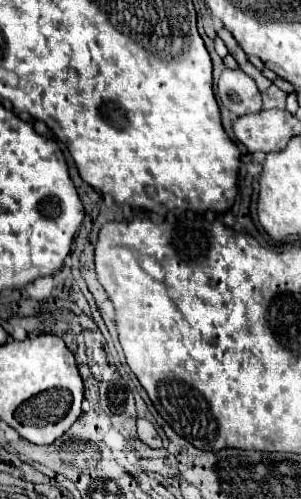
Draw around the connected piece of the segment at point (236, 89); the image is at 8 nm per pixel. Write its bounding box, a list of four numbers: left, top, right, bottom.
[217,69,261,117]

